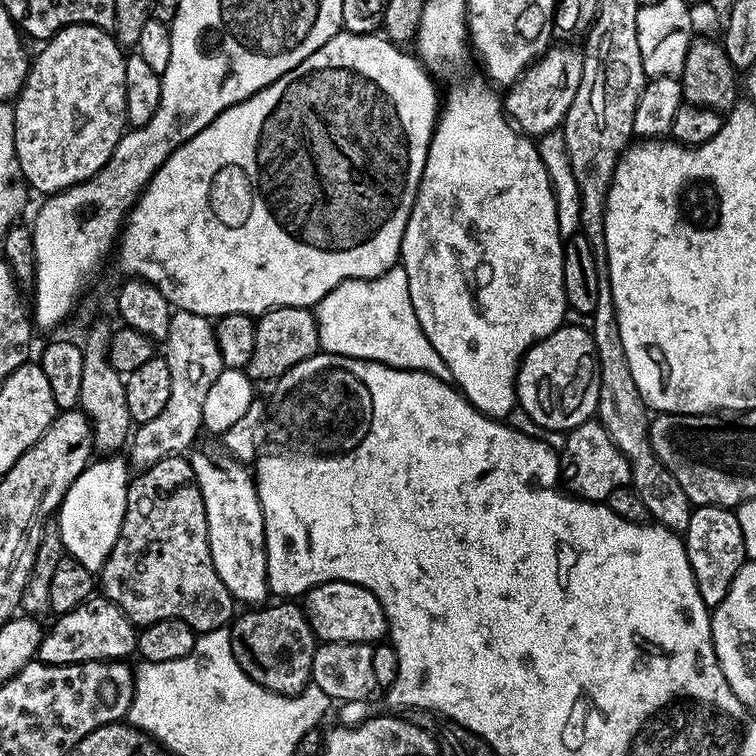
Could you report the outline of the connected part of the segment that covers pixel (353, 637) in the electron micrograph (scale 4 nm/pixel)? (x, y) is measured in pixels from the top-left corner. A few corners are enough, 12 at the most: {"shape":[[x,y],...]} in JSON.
{"shape":[[316,584],[302,607],[320,642],[375,644],[388,619],[360,584]]}

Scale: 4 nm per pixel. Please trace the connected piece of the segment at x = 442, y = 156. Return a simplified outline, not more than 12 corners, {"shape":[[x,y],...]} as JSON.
{"shape":[[443,97],[399,263],[485,416],[565,323],[537,145]]}

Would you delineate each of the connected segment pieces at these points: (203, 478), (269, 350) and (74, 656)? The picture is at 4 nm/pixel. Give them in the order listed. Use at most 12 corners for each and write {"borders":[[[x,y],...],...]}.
{"borders":[[[223,447],[190,459],[210,558],[233,601],[270,596],[253,473]],[[272,308],[256,320],[253,381],[275,382],[316,355],[312,308]],[[103,594],[61,612],[43,664],[124,660],[137,625]]]}

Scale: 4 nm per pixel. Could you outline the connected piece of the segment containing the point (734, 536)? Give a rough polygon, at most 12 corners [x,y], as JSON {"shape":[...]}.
{"shape":[[693,507],[684,549],[709,610],[748,551],[731,508]]}

